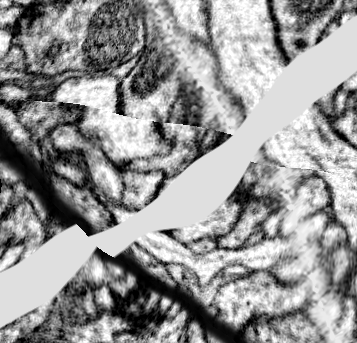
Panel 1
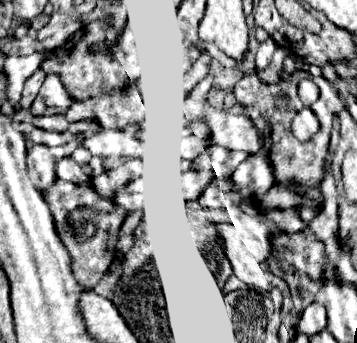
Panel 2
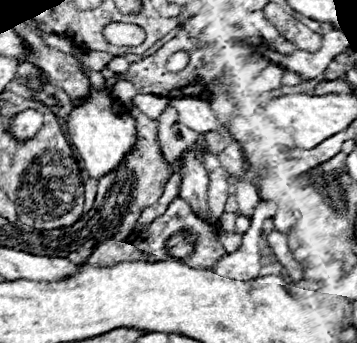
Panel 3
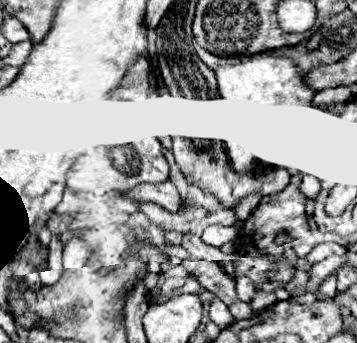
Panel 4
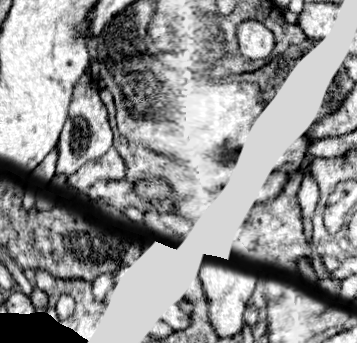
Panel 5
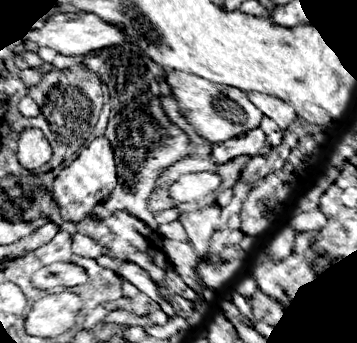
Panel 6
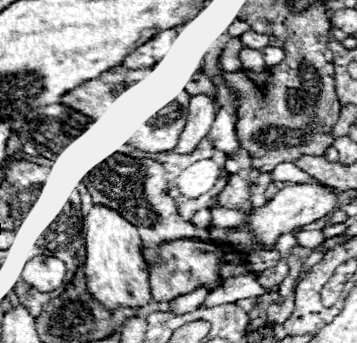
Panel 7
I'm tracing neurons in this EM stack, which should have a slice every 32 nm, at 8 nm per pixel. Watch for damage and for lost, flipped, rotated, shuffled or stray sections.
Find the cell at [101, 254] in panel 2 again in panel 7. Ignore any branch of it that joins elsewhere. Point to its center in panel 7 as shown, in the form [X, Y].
[155, 122]

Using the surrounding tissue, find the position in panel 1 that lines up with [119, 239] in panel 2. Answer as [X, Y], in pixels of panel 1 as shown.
[184, 115]

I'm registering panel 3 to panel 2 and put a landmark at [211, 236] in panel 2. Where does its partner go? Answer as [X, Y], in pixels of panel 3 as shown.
[133, 169]

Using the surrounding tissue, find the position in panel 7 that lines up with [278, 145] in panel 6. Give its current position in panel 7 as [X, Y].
[220, 91]

